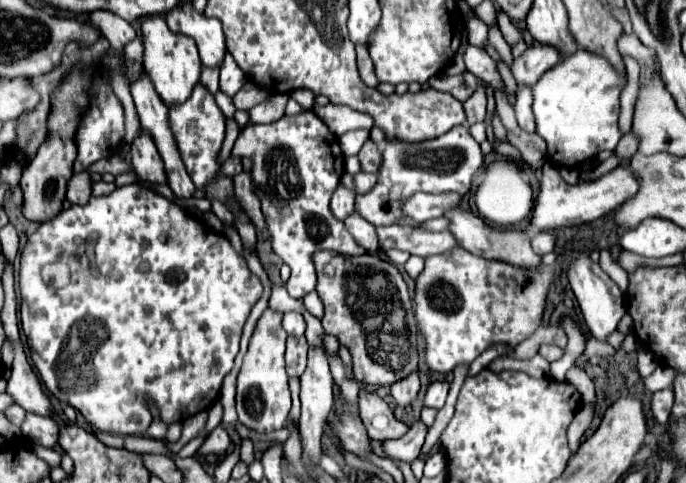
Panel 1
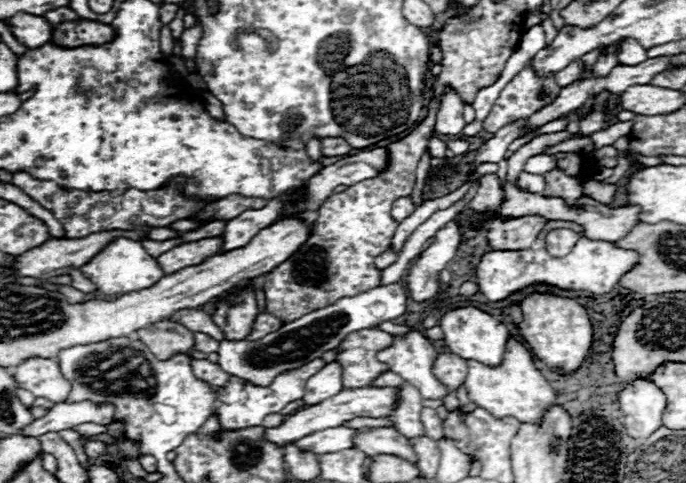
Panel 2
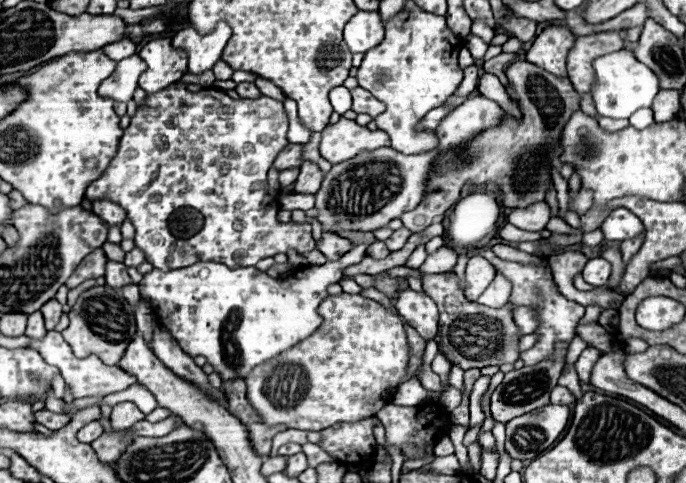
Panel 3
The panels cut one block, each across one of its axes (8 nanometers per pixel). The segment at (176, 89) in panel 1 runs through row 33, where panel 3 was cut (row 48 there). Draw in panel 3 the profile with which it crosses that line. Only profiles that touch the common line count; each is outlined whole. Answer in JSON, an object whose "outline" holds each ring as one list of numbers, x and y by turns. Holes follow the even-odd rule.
{"outline":[[158,38,148,42,138,56,148,64,148,70,140,76,138,86,146,94,160,92,178,82,186,74,186,52,170,46,170,38]]}

